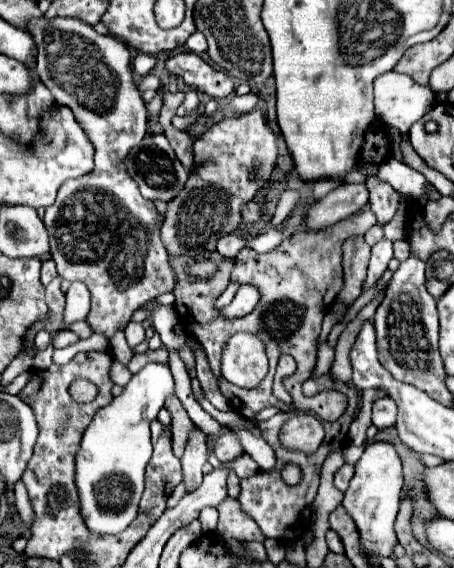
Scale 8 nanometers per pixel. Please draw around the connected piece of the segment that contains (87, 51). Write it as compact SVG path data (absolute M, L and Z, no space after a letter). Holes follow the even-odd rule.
M36 18L28 22L28 32L36 40L38 46L38 76L52 92L56 102L68 106L82 128L86 128L92 144L96 146L94 156L94 170L82 178L66 180L60 190L56 202L46 210L46 228L50 234L50 248L52 260L56 262L56 270L60 278L74 282L80 280L88 286L92 294L92 310L86 322L92 326L94 332L106 334L108 338L130 322L130 316L150 302L152 298L172 292L176 288L176 272L170 266L168 252L160 240L160 226L156 224L156 208L152 200L146 200L136 180L128 174L124 160L134 146L148 134L148 120L146 120L146 104L140 98L136 84L132 82L130 72L130 50L128 46L114 38L102 36L92 26L72 20L72 18L52 18L44 20ZM116 276L132 276L132 282L120 282Z

